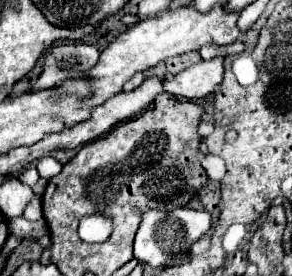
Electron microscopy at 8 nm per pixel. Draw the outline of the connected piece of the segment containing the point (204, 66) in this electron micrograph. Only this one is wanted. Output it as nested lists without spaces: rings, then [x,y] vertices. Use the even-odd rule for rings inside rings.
[[[214,57],[210,61],[200,61],[182,73],[168,77],[164,91],[170,91],[176,97],[200,99],[214,93],[224,77],[224,57]]]

